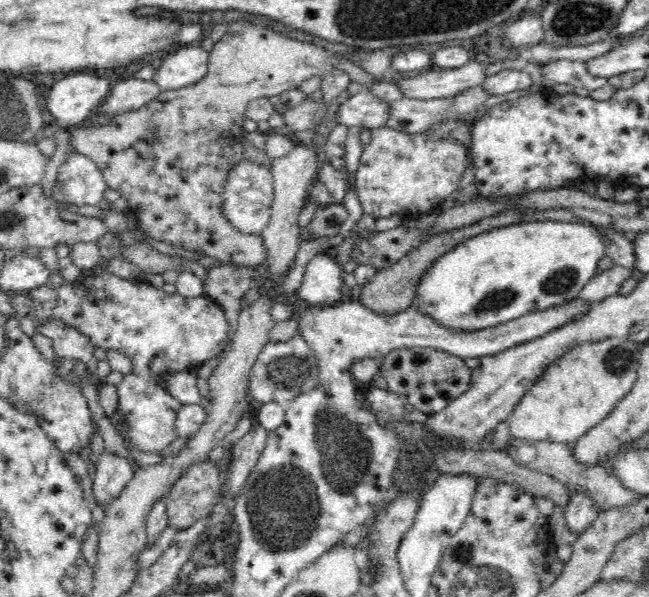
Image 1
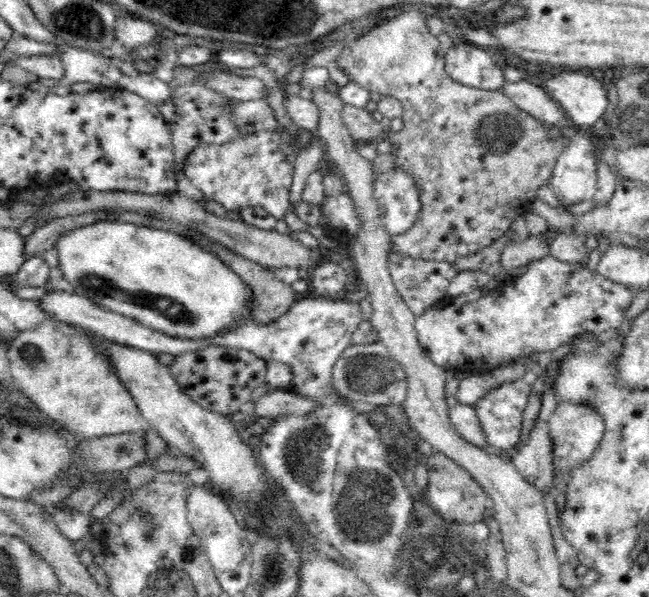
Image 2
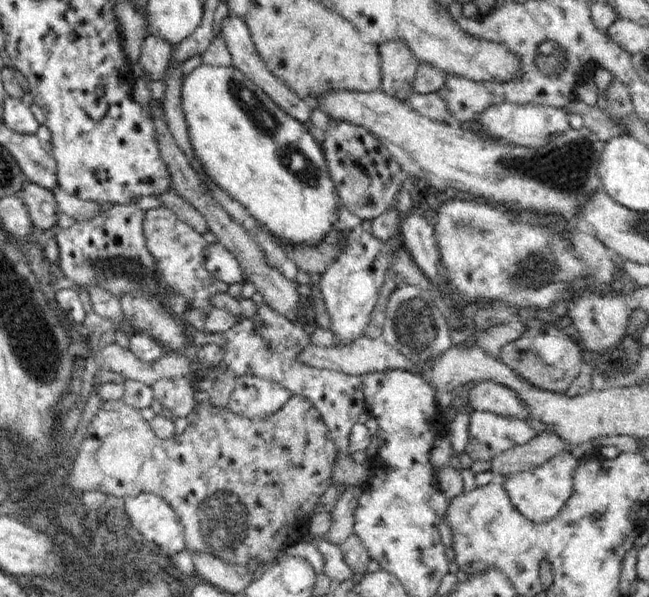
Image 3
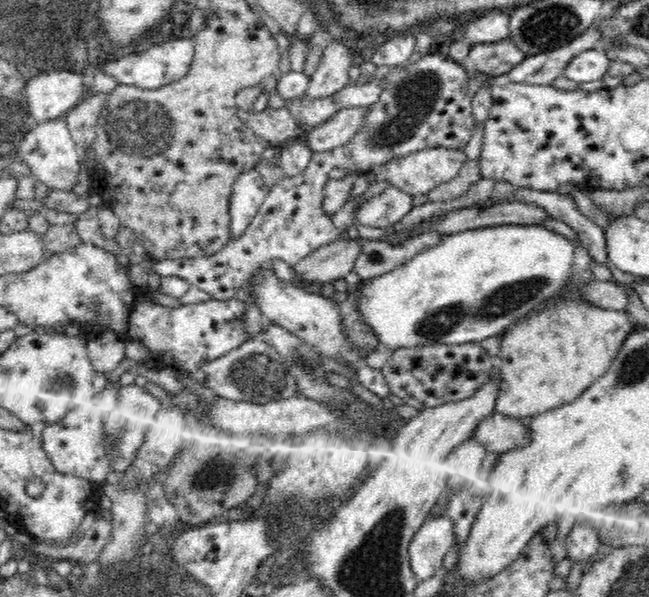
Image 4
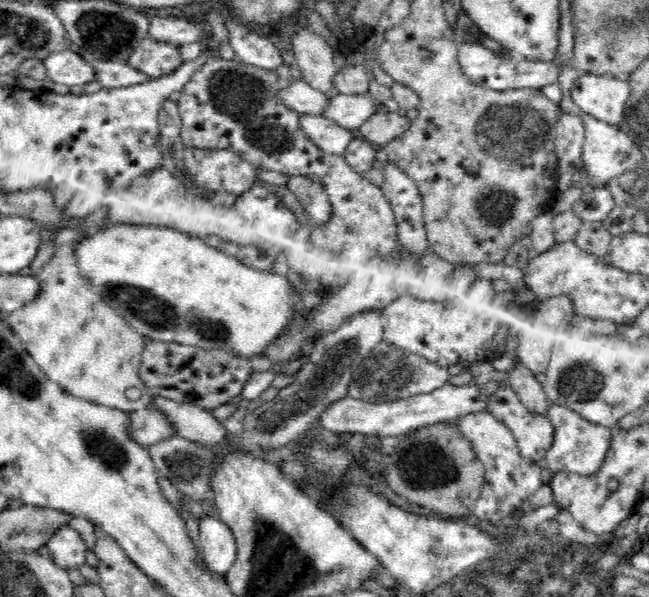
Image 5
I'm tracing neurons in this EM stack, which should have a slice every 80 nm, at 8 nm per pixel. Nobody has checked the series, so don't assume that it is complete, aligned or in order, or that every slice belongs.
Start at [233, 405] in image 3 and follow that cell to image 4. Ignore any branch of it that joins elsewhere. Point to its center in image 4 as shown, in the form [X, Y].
[249, 191]

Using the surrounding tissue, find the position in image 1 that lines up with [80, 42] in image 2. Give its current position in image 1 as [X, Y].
[568, 42]

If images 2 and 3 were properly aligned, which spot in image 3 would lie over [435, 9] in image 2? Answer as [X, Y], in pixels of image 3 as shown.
[87, 498]

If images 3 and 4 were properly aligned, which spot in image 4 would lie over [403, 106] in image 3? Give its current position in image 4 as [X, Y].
[475, 435]

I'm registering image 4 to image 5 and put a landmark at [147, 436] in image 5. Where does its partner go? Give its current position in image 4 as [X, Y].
[489, 437]

